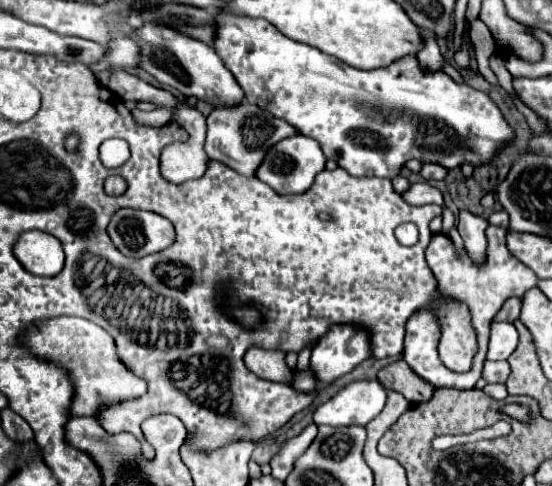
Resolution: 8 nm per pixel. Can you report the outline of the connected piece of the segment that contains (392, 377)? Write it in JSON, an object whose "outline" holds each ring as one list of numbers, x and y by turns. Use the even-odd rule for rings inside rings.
{"outline":[[403,359,393,361,387,367,383,367,377,373,377,379,381,381,381,385,385,385,385,389,401,393,409,403,429,401,429,397,433,395,433,389,435,389,433,385,429,385,421,377,417,377]]}

